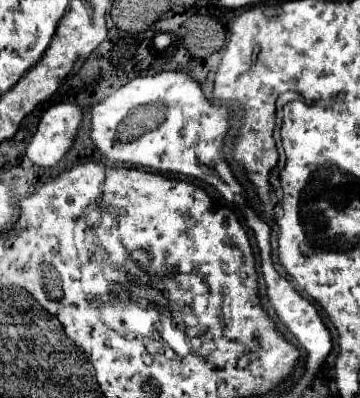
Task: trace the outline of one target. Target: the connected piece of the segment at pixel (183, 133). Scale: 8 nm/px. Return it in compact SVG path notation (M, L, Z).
M162 72L134 78L96 104L92 108L90 140L102 160L206 182L230 206L236 206L242 186L222 158L222 140L228 126L228 110L208 102L194 78L184 72Z

